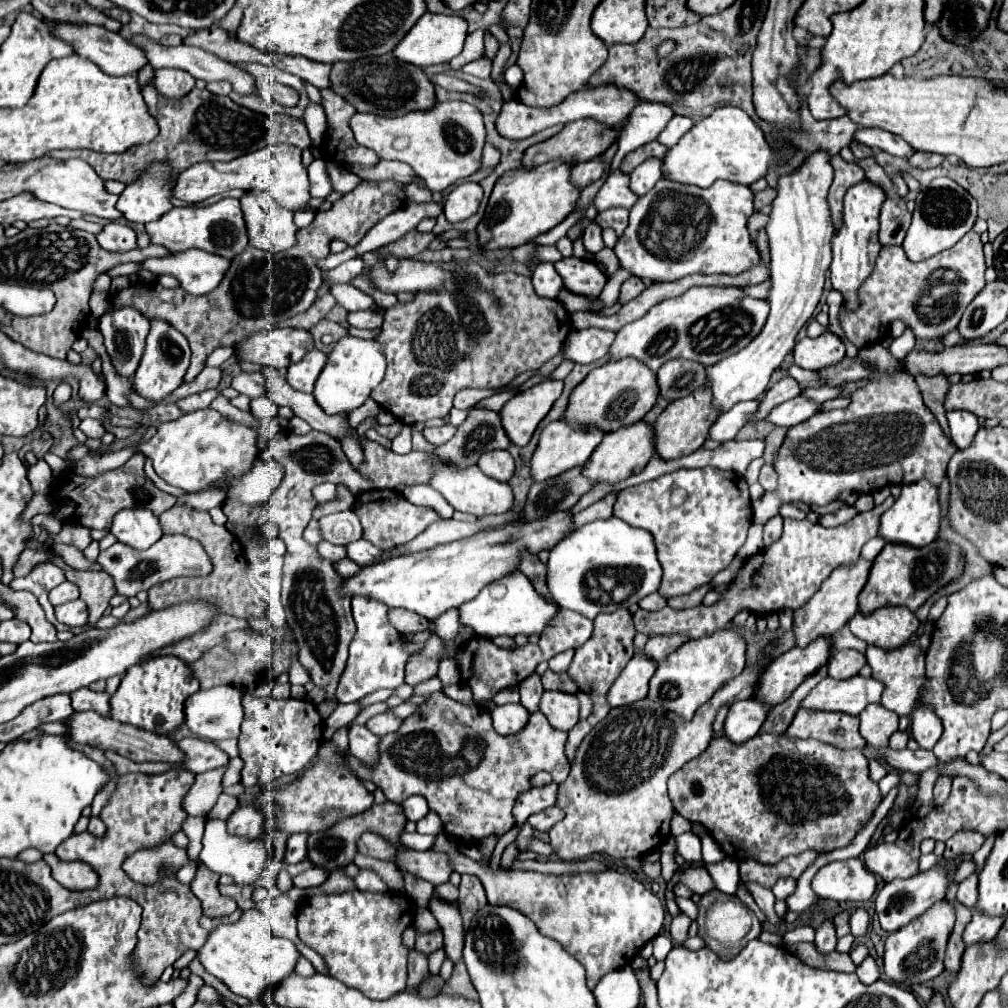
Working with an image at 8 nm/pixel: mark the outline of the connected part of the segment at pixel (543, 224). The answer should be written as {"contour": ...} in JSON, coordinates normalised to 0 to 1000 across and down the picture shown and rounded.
{"contour":[[[546,159],[544,163],[536,163],[526,169],[504,169],[492,181],[480,218],[472,226],[476,244],[482,248],[512,246],[556,222],[571,206],[575,196],[575,187],[565,181],[565,169],[567,165],[560,159]]]}

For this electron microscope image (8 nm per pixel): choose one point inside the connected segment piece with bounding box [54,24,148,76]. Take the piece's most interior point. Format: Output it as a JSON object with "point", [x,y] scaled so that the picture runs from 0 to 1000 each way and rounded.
{"point":[114,55]}

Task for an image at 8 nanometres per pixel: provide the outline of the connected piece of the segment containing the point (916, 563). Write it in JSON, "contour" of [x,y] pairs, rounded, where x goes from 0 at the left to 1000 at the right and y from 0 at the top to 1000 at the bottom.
{"contour":[[[929,534],[925,542],[917,546],[905,546],[905,542],[877,542],[869,552],[861,577],[853,589],[853,605],[863,607],[877,601],[897,601],[909,607],[927,587],[935,581],[948,577],[956,567],[956,550],[952,542]]]}

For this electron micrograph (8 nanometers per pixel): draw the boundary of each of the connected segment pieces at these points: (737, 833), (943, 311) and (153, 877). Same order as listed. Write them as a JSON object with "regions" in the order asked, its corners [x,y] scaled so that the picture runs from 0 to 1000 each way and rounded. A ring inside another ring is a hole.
{"regions":[[[[750,728],[748,732],[744,732],[738,738],[730,738],[720,730],[710,730],[704,740],[700,742],[700,746],[696,746],[688,756],[683,756],[681,760],[677,760],[671,768],[665,770],[663,774],[663,788],[667,794],[669,804],[679,810],[685,815],[692,815],[696,817],[702,827],[712,835],[712,839],[718,843],[718,847],[728,853],[728,855],[736,855],[736,853],[752,853],[756,857],[770,857],[780,849],[786,847],[794,847],[798,843],[810,843],[810,845],[825,845],[829,841],[837,841],[841,839],[847,829],[861,817],[861,813],[865,812],[867,804],[873,800],[875,796],[875,788],[869,776],[863,774],[861,770],[861,752],[855,748],[855,744],[829,744],[829,740],[821,740],[817,736],[810,736],[810,734],[794,734],[794,732],[782,732],[780,728]]],[[[960,230],[944,246],[940,246],[917,260],[911,260],[911,262],[907,262],[899,256],[895,244],[879,244],[873,248],[865,274],[855,282],[855,286],[851,290],[853,306],[847,310],[833,308],[833,321],[837,325],[837,331],[849,345],[867,343],[867,341],[873,341],[875,335],[883,329],[883,319],[893,315],[899,323],[903,323],[907,327],[909,335],[921,335],[921,337],[933,335],[935,331],[938,331],[950,323],[958,304],[976,286],[976,282],[978,282],[976,268],[978,268],[978,262],[976,262],[976,252],[974,252],[974,240],[972,240],[972,232],[968,232],[968,230]]],[[[165,835],[161,839],[133,845],[121,855],[121,863],[137,877],[153,877],[159,869],[175,865],[187,855],[188,853],[185,849],[185,843],[175,841],[171,835]]]]}

